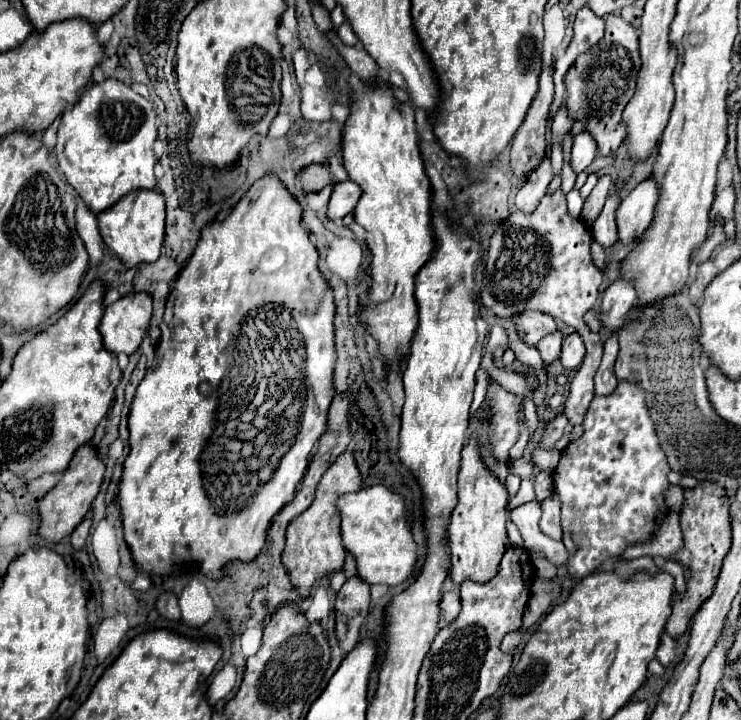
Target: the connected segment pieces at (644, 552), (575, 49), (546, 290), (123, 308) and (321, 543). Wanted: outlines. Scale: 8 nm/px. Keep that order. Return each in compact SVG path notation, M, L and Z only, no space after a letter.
M669 512L659 532L649 544L637 544L625 550L623 558L639 558L639 556L663 556L673 560L675 554L683 548L683 532L679 526L679 512Z
M583 6L577 12L577 18L575 18L575 36L573 36L567 52L554 64L553 82L555 90L549 113L550 120L557 114L565 99L565 72L575 62L575 58L581 56L583 52L587 52L591 46L595 46L603 38L603 34L605 34L605 22L603 22L603 18L595 16L591 8Z
M561 188L555 192L547 190L535 212L515 210L495 226L481 288L483 306L499 320L507 320L525 310L545 312L555 320L573 326L587 346L587 356L571 380L571 390L563 408L563 414L571 424L581 424L589 402L595 396L593 378L601 364L603 344L599 334L589 330L583 316L595 306L601 280L603 274L591 260L591 228L581 218L571 218Z
M147 292L125 294L107 306L99 324L105 348L113 354L135 352L149 330L151 314L153 300Z
M345 450L341 456L337 456L333 466L321 478L311 508L299 514L295 520L291 520L287 528L287 544L283 550L283 562L293 584L299 588L301 596L307 596L319 578L333 574L335 570L343 566L347 550L341 538L341 514L337 510L337 500L339 496L347 492L357 492L361 488L363 488L363 480L355 464L355 456L351 450Z

